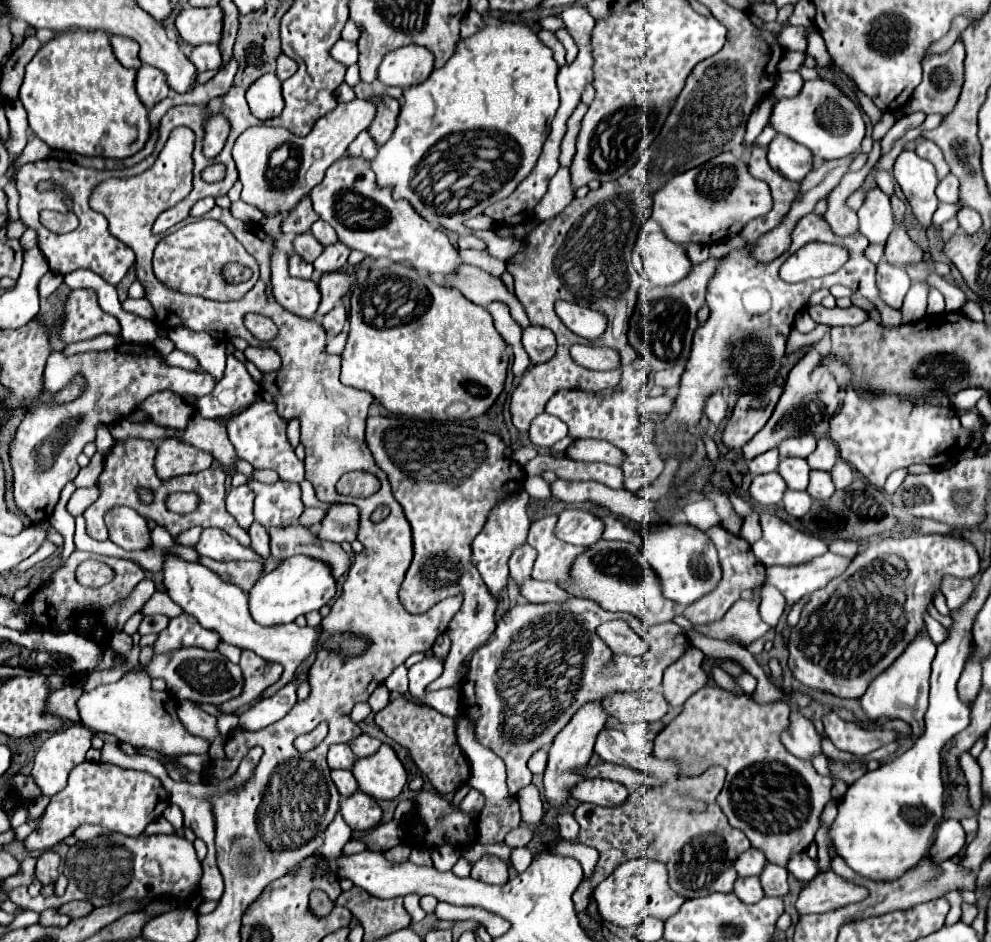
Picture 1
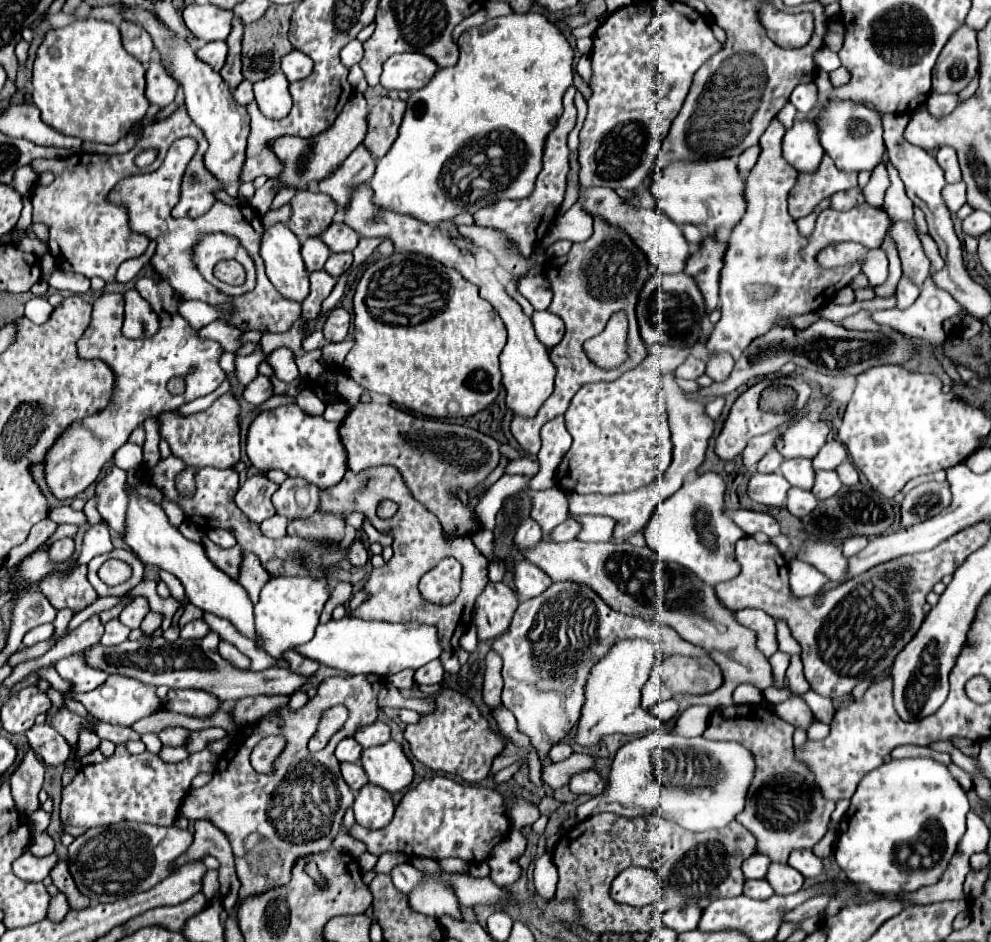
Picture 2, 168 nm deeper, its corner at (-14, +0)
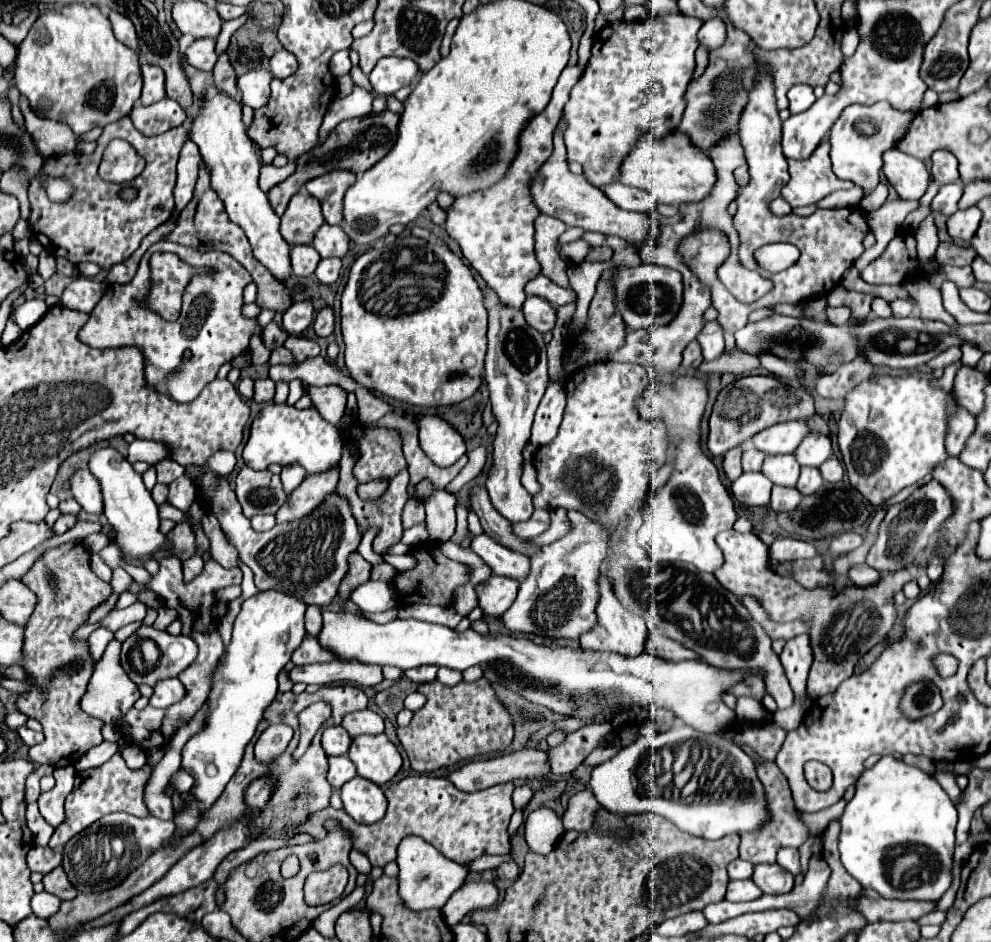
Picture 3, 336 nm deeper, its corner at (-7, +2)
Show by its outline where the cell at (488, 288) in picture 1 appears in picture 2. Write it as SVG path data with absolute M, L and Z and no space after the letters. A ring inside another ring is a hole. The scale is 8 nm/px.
M542 274L526 276L516 282L516 290L534 306L534 310L546 310L552 300L550 286Z

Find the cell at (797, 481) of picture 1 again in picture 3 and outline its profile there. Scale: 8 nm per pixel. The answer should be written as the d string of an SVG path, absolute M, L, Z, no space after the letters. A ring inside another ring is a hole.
M783 454L783 456L767 456L761 472L779 486L795 486L799 478L799 462L795 462L793 454Z

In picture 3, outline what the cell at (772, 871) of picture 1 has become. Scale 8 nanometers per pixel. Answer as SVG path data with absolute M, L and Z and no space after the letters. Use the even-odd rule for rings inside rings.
M759 864L753 872L753 882L763 894L787 894L793 888L795 878L779 864Z

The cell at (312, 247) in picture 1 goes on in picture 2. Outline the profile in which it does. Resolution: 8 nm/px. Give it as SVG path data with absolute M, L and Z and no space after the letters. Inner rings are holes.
M318 236L302 242L302 258L304 258L304 264L310 272L322 270L328 256L330 256L330 248Z

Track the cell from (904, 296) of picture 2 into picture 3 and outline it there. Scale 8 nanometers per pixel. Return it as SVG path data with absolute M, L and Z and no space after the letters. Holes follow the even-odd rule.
M895 300L895 302L891 302L891 310L893 310L893 316L897 316L897 318L909 316L913 310L913 302L911 300Z

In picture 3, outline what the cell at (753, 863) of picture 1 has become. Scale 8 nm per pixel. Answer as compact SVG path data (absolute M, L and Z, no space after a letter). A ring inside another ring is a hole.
M737 858L735 862L729 864L727 870L729 870L729 878L731 878L731 880L745 880L745 878L751 878L751 874L753 874L753 864Z

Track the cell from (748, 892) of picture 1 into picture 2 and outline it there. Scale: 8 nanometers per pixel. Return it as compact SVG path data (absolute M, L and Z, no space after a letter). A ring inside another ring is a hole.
M764 878L762 880L746 880L744 894L754 898L754 900L768 900L774 894L774 890Z

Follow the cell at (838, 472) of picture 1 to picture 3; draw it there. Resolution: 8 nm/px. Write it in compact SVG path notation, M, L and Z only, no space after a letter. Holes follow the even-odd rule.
M831 456L827 462L823 462L819 466L819 472L825 482L839 482L843 478L843 466L835 456Z

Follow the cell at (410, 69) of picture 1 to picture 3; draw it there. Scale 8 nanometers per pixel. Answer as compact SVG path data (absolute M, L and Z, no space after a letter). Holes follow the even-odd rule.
M387 56L375 64L369 82L377 94L395 94L399 88L409 86L417 74L419 70L413 60Z

